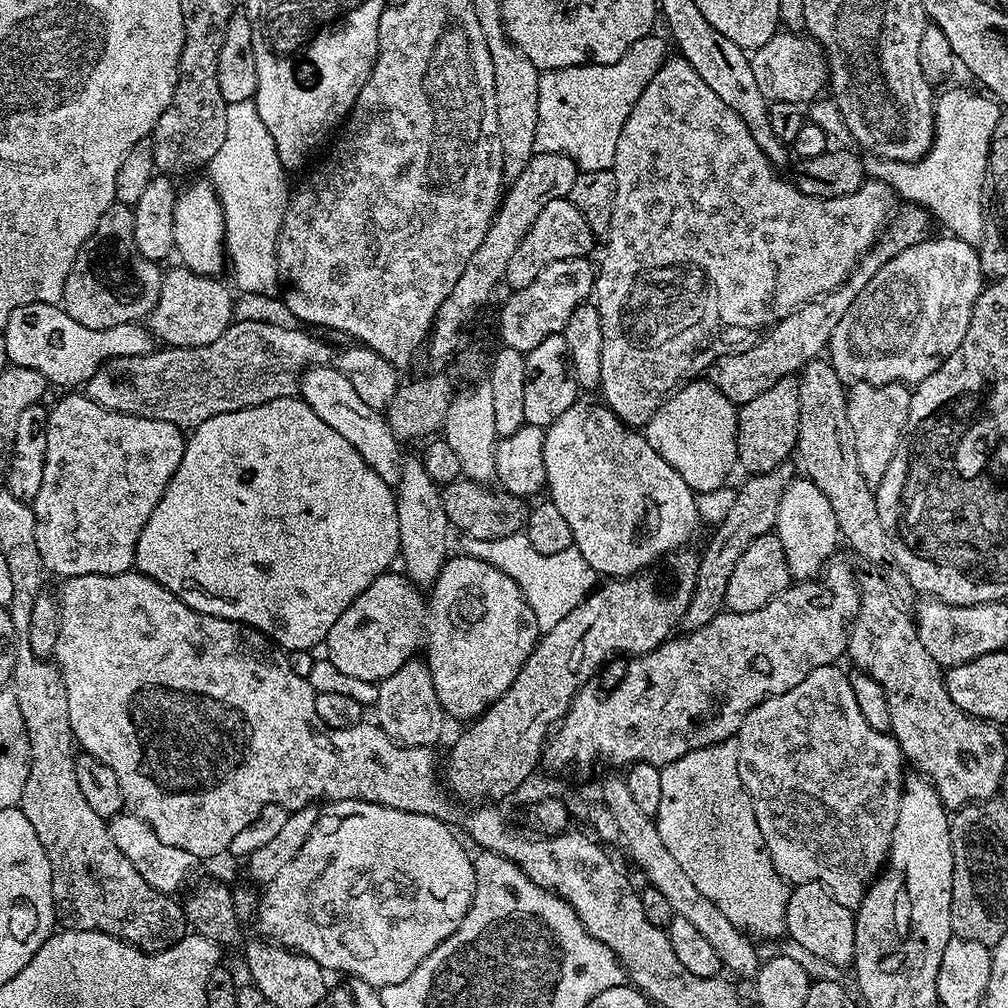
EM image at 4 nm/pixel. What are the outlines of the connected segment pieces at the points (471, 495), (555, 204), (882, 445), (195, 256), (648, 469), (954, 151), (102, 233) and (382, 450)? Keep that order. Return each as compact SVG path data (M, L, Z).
M459 478L452 484L443 485L441 491L442 507L446 512L446 518L453 529L457 528L457 533L483 540L493 540L494 538L506 538L515 536L528 523L528 513L530 511L525 497L516 496L514 493L505 490L488 488L487 483Z
M568 198L549 202L535 219L533 226L526 233L526 238L519 243L518 250L510 259L506 268L503 283L509 284L509 289L525 288L550 266L550 262L562 262L566 258L587 257L592 248L594 235L587 219L577 210Z
M854 384L848 392L848 417L850 418L850 434L854 434L854 450L858 453L858 468L862 470L862 478L873 486L882 482L882 474L890 467L890 462L904 438L904 429L908 426L908 411L912 393L905 385L898 384Z
M204 180L204 182L196 182L190 185L185 191L184 189L177 195L174 210L174 240L175 246L174 250L177 257L180 256L179 260L183 267L191 270L191 272L202 274L203 276L216 276L220 274L220 270L226 266L226 249L224 247L224 236L225 236L225 222L224 222L224 212L221 210L220 198L216 193L215 188L211 185L209 181Z
M577 402L570 406L570 410L566 410L566 414L562 414L558 418L558 422L554 422L545 431L545 444L542 450L542 458L544 459L545 478L547 480L546 492L552 496L550 503L558 506L558 510L562 513L562 518L566 518L566 522L570 526L570 534L572 535L572 543L582 554L582 558L586 558L586 562L590 562L590 566L601 577L604 578L623 578L632 576L635 572L640 571L642 566L652 566L657 563L665 554L683 549L684 544L692 536L692 531L696 528L696 499L697 493L687 485L682 476L678 474L678 470L674 466L670 466L666 459L658 454L644 434L641 434L635 427L623 424L616 415L610 411L603 403L583 404Z
M952 88L941 96L939 93L936 138L932 141L932 149L917 163L879 158L864 160L865 173L871 179L891 186L901 201L927 208L935 219L937 216L948 227L945 229L951 235L973 246L984 243L988 151L992 149L992 135L1002 115L1001 105L984 96L963 92L960 88Z
M112 203L98 218L98 226L78 249L78 258L64 283L62 307L74 322L90 330L143 321L156 308L164 272L157 261L146 258L134 242L134 211L129 205Z
M309 366L304 369L300 378L299 397L306 401L318 418L333 427L338 434L342 434L342 438L362 454L363 460L380 477L397 480L401 476L404 454L400 450L401 443L390 430L387 417L361 399L354 386L350 385L350 378L346 378L346 374L342 374L339 367L316 367Z

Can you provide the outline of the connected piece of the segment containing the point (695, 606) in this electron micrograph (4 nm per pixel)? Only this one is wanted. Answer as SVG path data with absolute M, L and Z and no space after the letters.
M785 462L770 472L749 475L746 478L747 481L741 486L716 533L713 534L706 552L701 553L699 583L695 586L694 598L691 599L690 606L687 607L686 614L681 620L683 631L700 629L723 611L728 580L740 556L756 537L769 534L776 527L782 494L796 478L795 465L791 464L793 463Z

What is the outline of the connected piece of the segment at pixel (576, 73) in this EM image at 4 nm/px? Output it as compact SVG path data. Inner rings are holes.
M656 35L639 36L638 42L629 44L626 54L622 54L618 62L579 64L569 68L550 68L541 71L538 82L538 130L534 130L536 152L560 152L569 156L580 172L611 169L614 154L618 150L618 134L622 134L622 126L626 118L630 118L634 102L638 102L650 78L658 74L658 70L665 62L664 40Z

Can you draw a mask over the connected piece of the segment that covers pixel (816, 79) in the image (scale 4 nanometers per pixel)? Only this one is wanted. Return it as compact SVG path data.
M780 30L764 46L751 53L758 90L762 90L770 102L785 100L807 105L821 95L819 92L823 88L825 91L829 87L828 58L824 54L824 47L817 40L800 34L796 30Z

